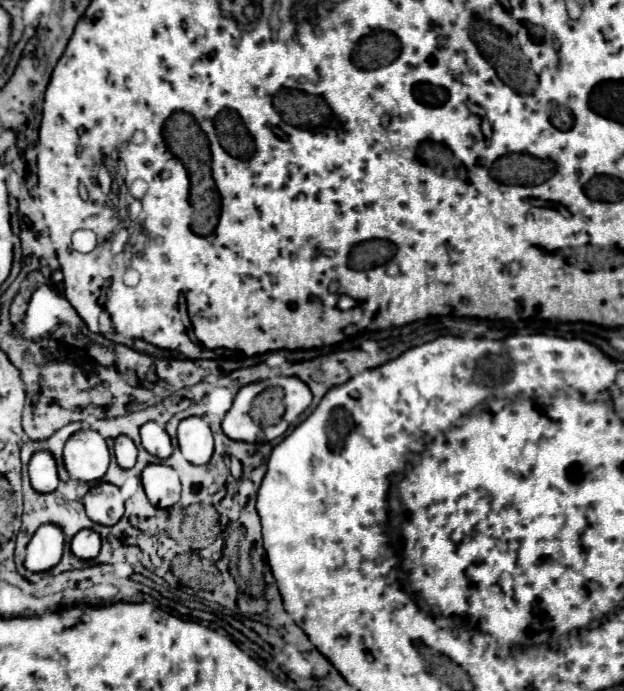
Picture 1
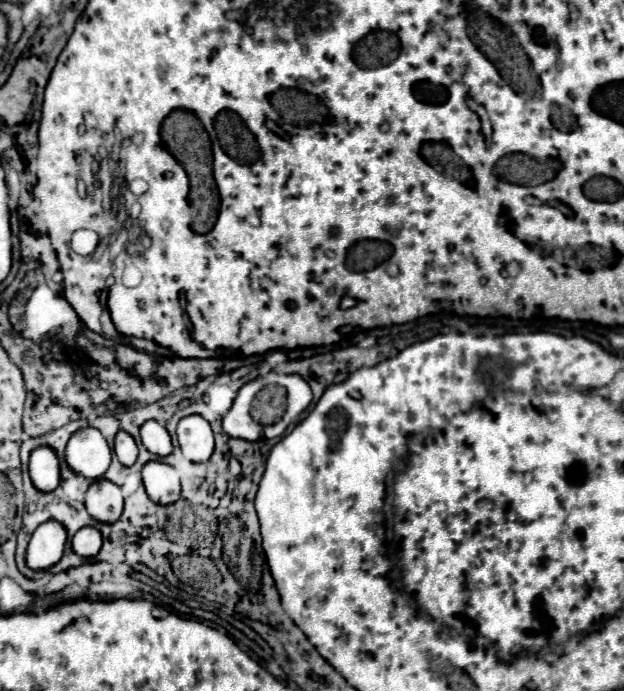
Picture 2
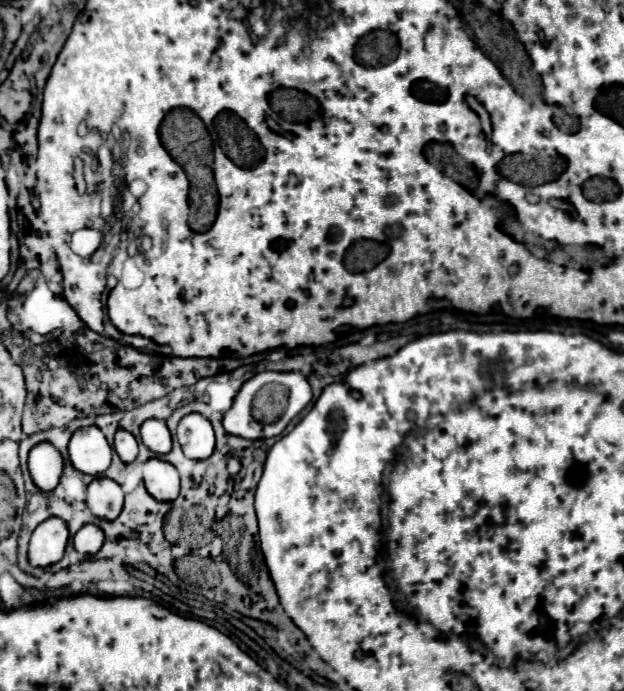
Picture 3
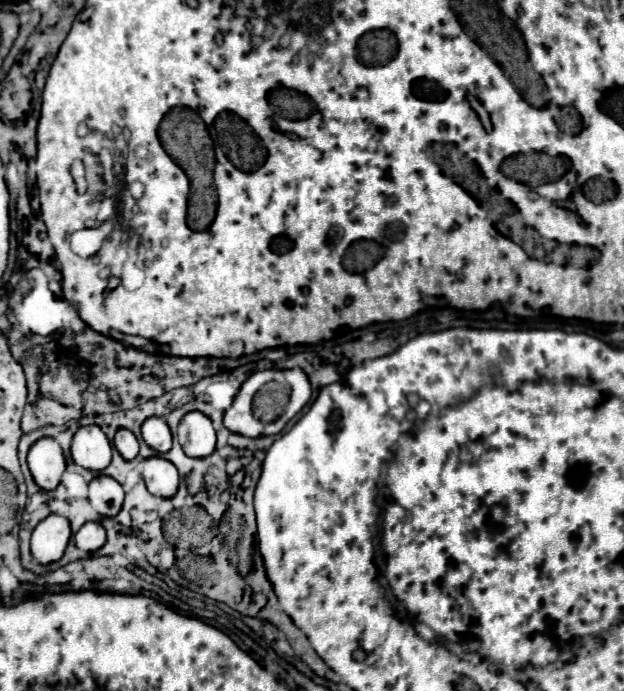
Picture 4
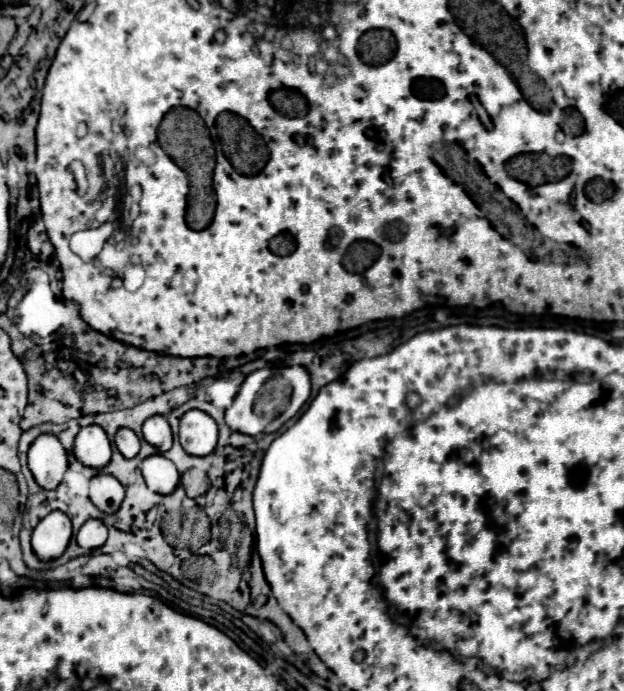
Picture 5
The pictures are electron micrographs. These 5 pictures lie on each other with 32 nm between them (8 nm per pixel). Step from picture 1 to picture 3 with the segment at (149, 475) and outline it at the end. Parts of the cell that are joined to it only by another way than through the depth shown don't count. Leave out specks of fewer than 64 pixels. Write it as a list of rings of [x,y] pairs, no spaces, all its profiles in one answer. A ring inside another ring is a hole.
[[[152,458],[142,464],[142,476],[146,490],[160,502],[172,502],[180,494],[180,478],[172,464]]]

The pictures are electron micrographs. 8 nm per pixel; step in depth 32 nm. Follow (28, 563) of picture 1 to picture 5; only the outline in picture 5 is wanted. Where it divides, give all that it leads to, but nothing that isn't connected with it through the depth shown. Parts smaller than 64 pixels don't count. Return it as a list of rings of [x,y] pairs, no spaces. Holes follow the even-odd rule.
[[[50,512],[38,522],[38,526],[32,532],[32,550],[44,562],[54,560],[66,550],[70,536],[72,524],[68,516],[64,516],[62,512]]]

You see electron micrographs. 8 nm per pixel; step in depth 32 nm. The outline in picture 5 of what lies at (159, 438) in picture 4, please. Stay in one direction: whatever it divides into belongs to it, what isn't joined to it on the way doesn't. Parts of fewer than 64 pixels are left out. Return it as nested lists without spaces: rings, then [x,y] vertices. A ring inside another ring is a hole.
[[[152,416],[142,426],[142,436],[148,444],[152,444],[158,452],[166,452],[172,448],[172,430],[164,416]]]

